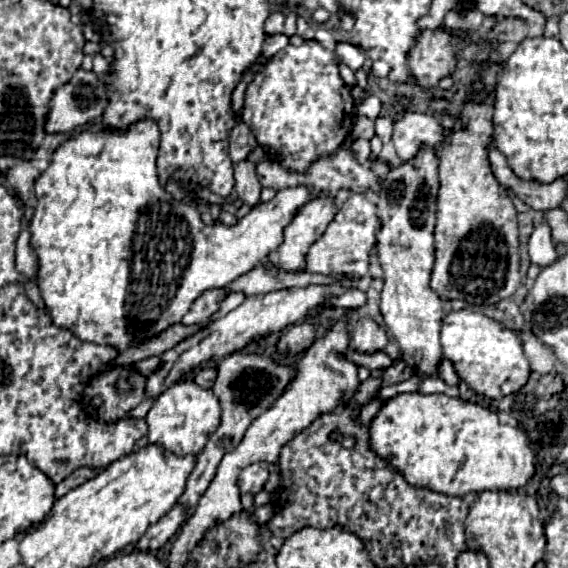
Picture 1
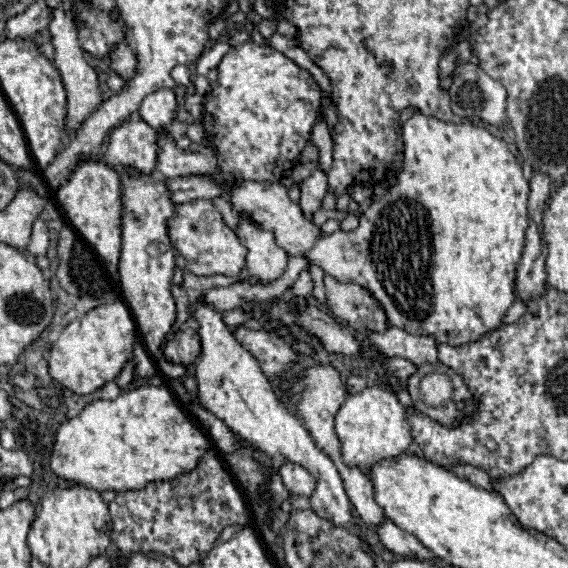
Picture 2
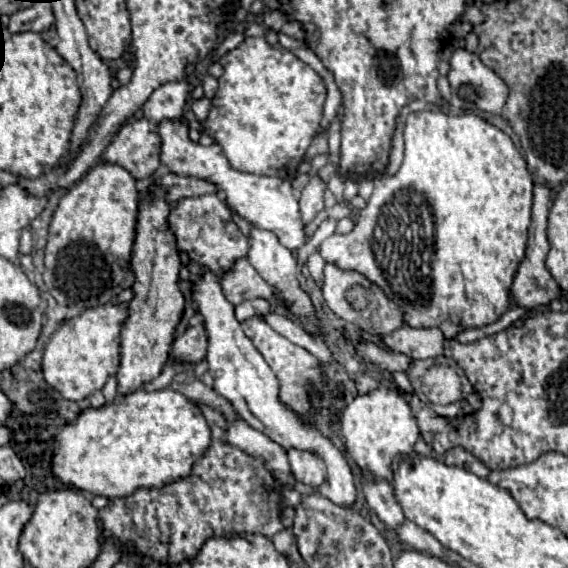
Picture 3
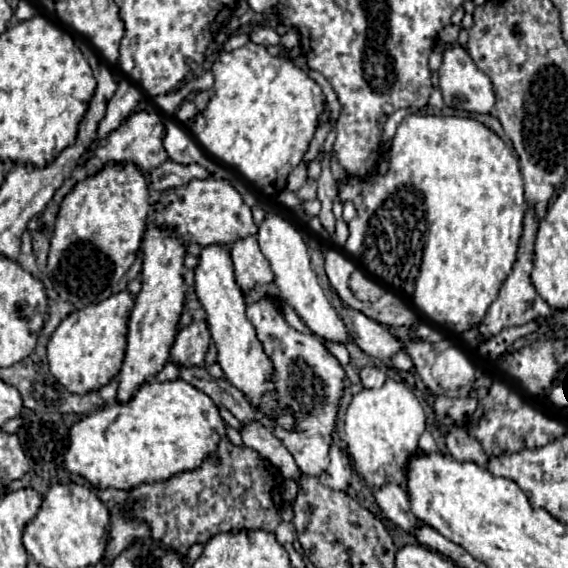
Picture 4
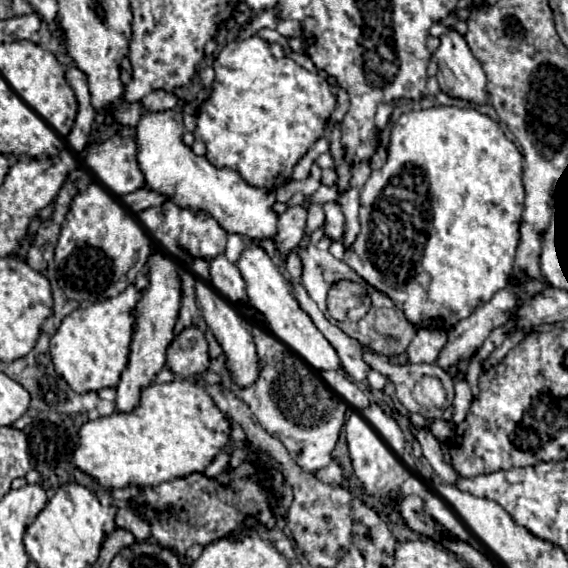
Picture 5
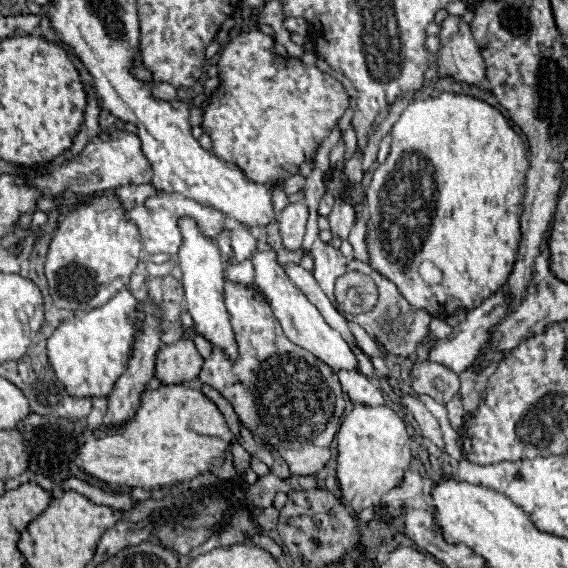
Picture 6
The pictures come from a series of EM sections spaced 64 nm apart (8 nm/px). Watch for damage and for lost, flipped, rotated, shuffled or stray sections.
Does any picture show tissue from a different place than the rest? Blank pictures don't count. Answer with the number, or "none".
none

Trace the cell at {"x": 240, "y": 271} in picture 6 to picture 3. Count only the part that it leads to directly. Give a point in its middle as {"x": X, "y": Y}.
{"x": 240, "y": 284}

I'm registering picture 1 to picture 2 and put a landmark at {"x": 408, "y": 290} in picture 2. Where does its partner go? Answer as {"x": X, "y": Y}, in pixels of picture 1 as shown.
{"x": 155, "y": 288}

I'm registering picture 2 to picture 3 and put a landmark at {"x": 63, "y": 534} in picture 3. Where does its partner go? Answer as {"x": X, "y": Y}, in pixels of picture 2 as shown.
{"x": 72, "y": 529}

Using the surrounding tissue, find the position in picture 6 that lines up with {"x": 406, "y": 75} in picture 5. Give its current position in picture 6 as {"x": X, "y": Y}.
{"x": 410, "y": 71}

